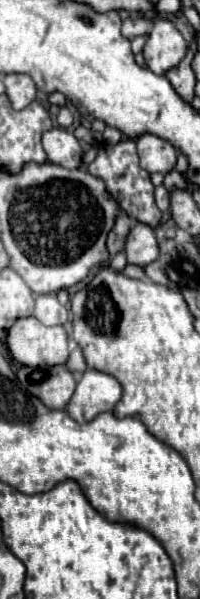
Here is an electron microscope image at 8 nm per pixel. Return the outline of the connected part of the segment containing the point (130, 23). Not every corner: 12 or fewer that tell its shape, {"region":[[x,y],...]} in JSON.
{"region":[[129,17],[123,21],[123,37],[135,39],[151,31],[145,17]]}

